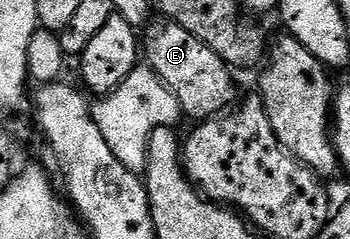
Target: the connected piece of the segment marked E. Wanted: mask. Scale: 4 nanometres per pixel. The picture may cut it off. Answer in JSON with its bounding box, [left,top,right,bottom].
[141,19,236,122]

